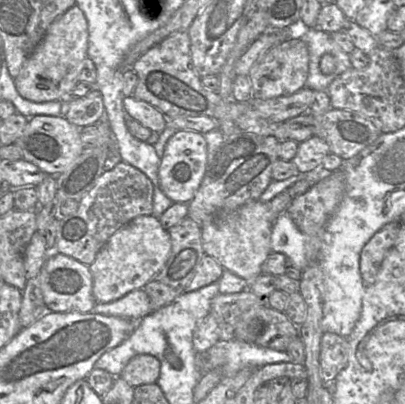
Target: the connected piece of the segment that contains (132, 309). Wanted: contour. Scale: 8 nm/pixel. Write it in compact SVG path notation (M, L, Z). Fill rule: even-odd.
M137 289L116 301L96 303L90 313L141 320L152 312L149 297L143 289Z

